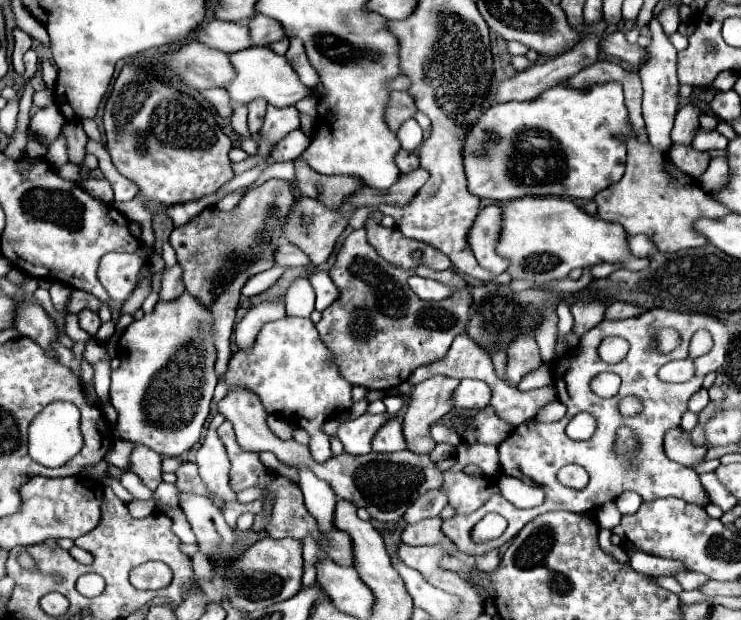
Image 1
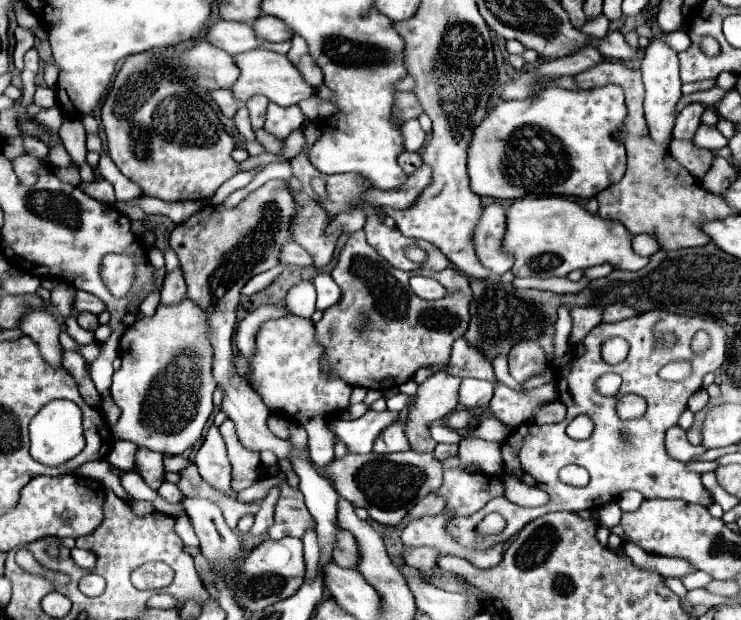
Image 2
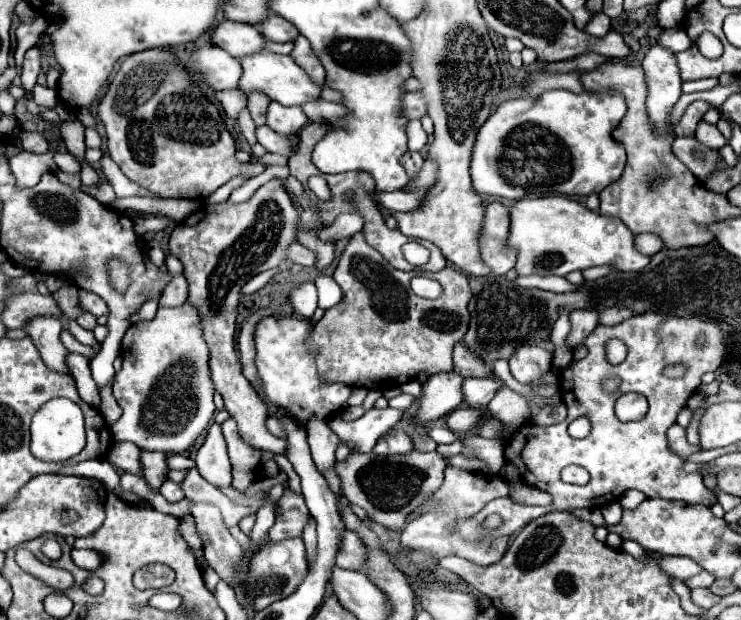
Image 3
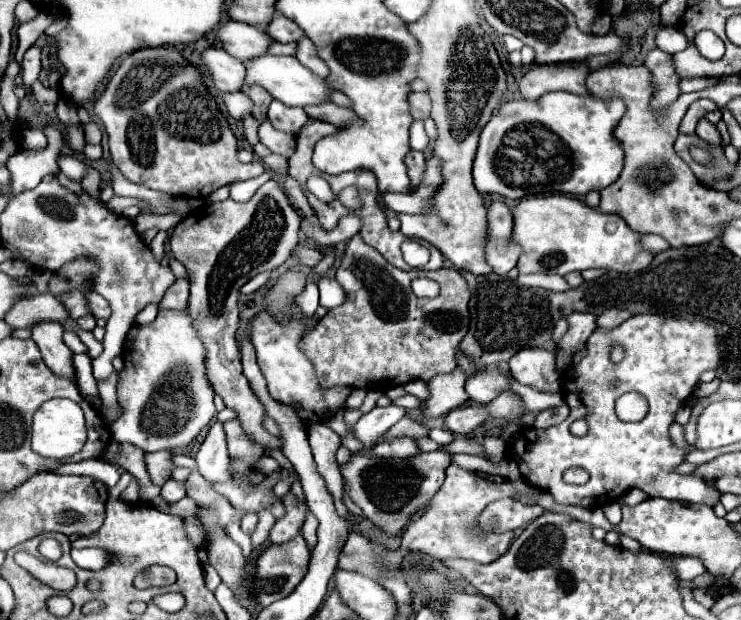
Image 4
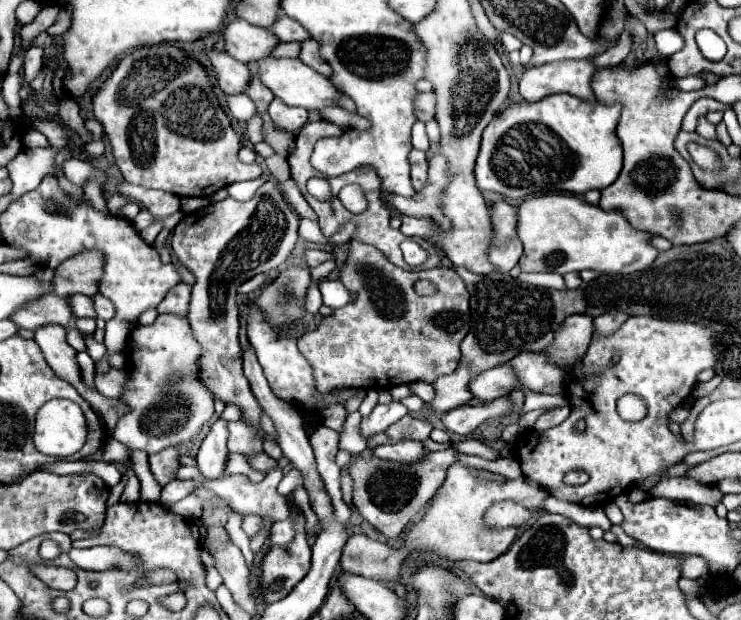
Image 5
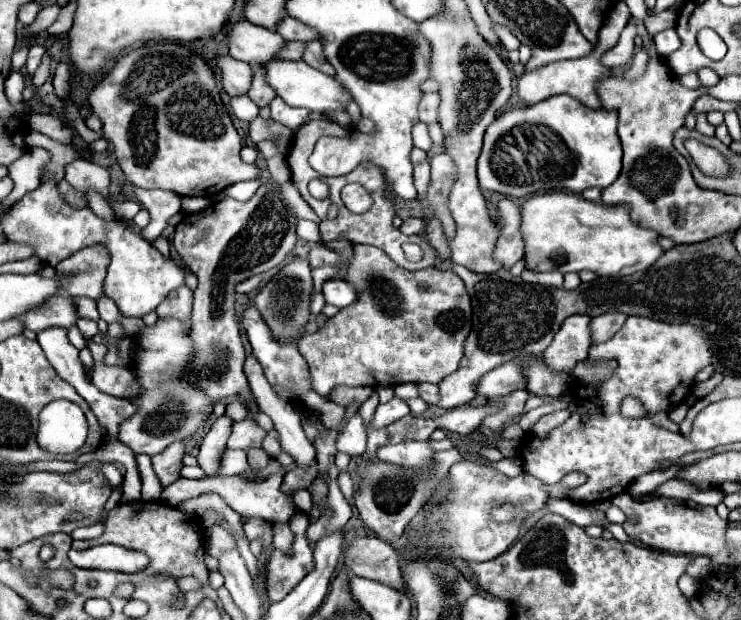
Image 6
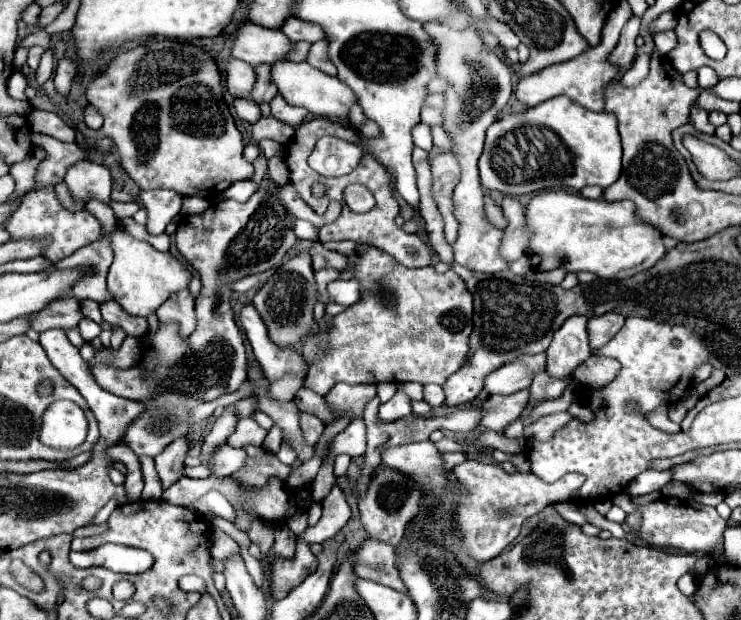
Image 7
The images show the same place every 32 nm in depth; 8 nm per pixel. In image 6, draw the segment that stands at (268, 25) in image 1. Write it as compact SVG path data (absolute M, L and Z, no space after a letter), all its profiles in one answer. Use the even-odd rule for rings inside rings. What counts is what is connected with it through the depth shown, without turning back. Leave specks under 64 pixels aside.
M284 16L284 20L280 20L280 24L274 28L274 32L280 32L280 36L284 36L284 40L300 40L300 42L308 42L308 40L316 40L316 32L308 26L304 26L298 20L292 20L290 16Z

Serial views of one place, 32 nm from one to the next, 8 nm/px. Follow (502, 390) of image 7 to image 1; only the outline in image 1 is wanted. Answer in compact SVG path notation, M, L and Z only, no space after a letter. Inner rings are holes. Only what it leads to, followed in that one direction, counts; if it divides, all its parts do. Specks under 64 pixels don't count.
M460 380L452 392L452 404L456 410L482 410L490 402L490 388L480 380Z

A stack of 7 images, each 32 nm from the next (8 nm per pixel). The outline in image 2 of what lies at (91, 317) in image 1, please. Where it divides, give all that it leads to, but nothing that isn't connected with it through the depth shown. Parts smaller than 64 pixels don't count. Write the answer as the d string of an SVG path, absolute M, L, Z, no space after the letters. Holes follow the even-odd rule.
M80 312L80 314L78 314L78 324L80 324L84 330L90 330L90 332L96 332L96 328L100 326L98 316L92 316L92 312Z

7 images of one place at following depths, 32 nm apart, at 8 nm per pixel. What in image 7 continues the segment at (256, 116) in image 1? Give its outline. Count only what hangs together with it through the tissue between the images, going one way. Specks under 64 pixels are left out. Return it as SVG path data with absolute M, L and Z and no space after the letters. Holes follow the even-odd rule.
M258 64L254 66L254 72L256 72L256 82L250 92L250 98L256 104L270 102L274 98L274 86L270 84L270 64Z

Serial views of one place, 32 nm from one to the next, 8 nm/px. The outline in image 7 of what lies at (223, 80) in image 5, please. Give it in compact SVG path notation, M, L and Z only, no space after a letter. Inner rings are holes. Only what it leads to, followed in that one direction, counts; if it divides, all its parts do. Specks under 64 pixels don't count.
M224 60L224 86L234 98L248 98L256 74L250 64L242 60Z

